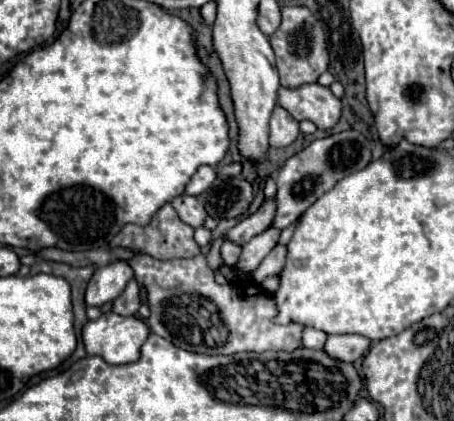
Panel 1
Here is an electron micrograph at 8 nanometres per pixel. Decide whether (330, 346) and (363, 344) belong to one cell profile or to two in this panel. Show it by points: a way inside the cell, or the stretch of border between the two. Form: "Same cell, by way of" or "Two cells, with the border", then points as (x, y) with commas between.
Same cell, by way of (347, 341)

